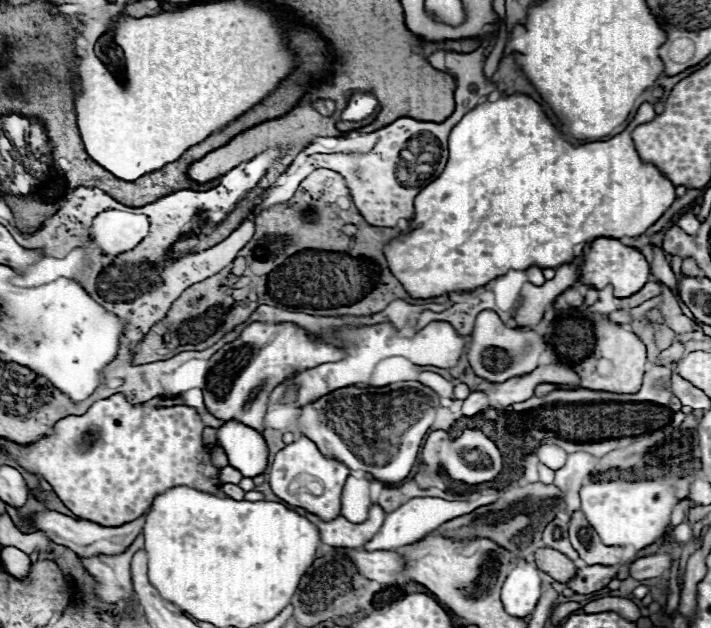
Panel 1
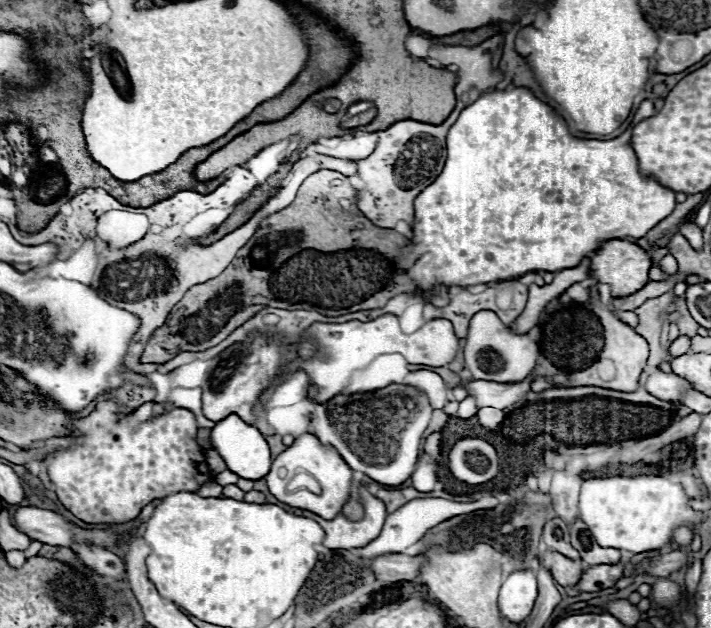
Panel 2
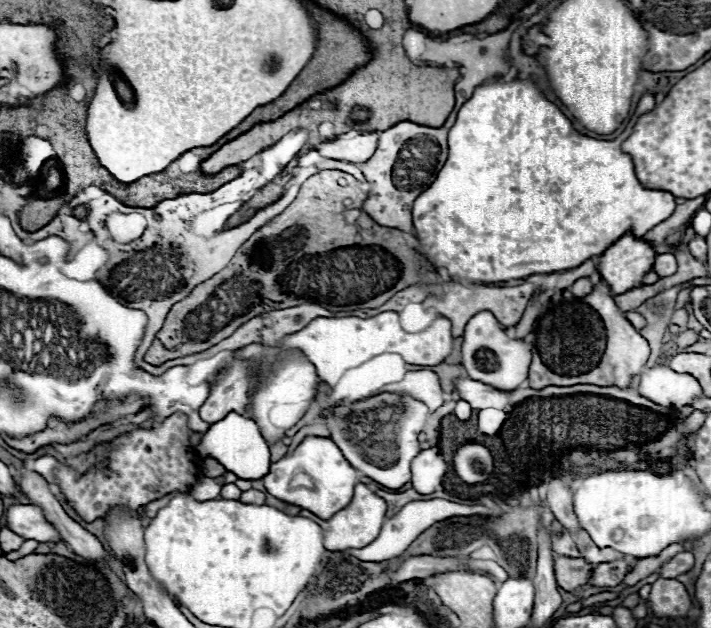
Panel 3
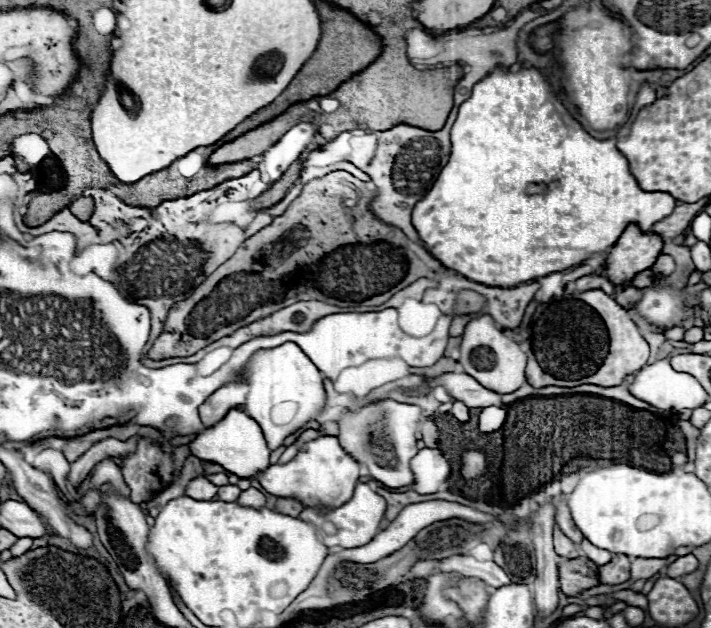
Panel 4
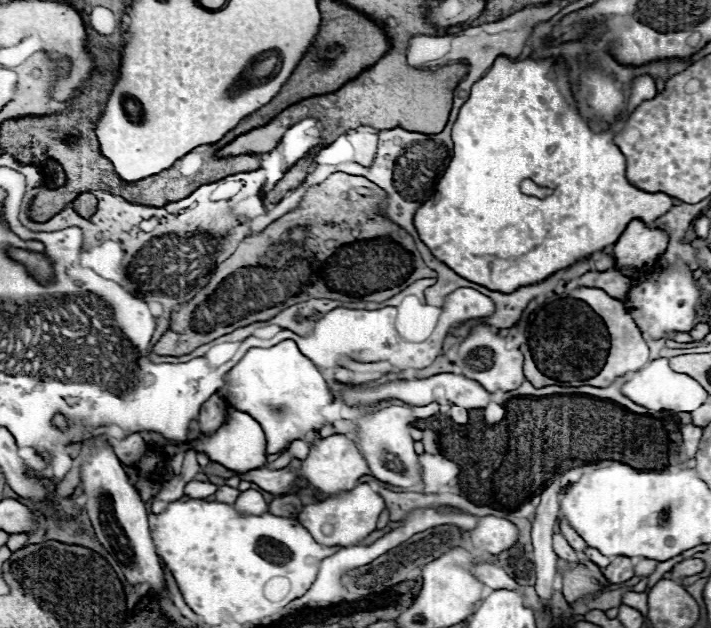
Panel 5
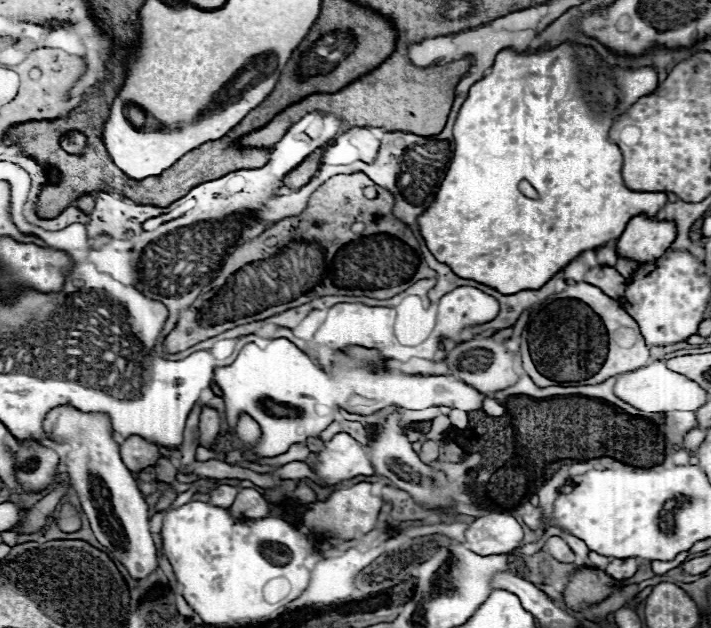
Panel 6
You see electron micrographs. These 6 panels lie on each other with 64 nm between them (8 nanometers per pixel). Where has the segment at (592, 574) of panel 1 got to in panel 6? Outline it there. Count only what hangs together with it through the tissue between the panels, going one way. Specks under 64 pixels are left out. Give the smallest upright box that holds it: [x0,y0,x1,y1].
[604,558,638,580]

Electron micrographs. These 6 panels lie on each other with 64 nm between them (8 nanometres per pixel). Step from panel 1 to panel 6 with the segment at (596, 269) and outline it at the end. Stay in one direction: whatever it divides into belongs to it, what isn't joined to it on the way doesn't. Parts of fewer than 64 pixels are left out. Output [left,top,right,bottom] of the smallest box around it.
[616,216,676,264]

